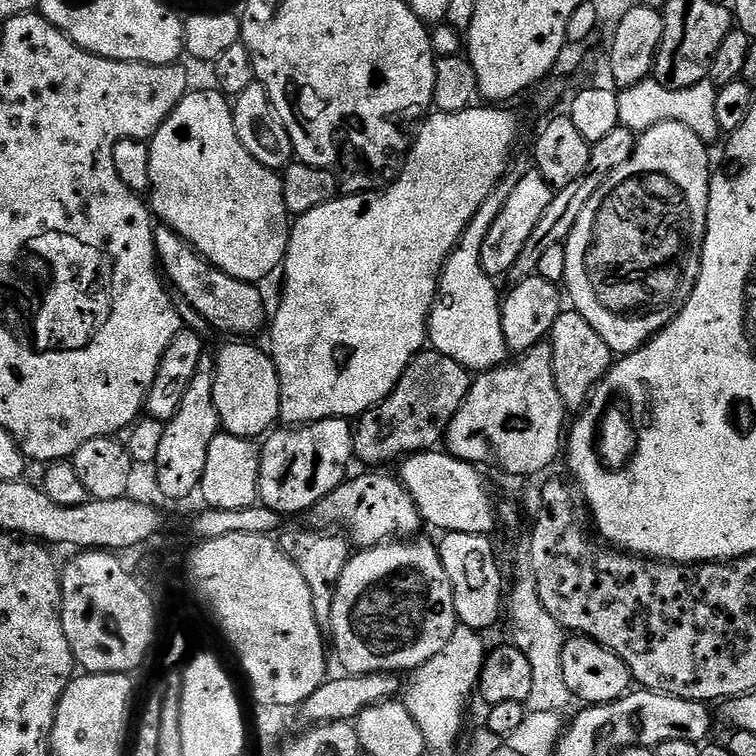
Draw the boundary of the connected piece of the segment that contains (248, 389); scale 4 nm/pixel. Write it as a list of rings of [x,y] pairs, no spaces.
[[[252,342],[228,343],[232,344],[214,356],[214,406],[223,431],[256,440],[271,433],[280,420],[280,375],[265,349],[255,348]]]

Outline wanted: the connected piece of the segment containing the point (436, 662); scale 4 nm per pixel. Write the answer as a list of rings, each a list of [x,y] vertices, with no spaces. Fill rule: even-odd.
[[[457,627],[450,642],[430,658],[422,667],[411,673],[412,689],[402,698],[410,714],[424,735],[425,745],[432,748],[452,748],[460,731],[464,728],[464,711],[468,708],[468,699],[477,691],[480,675],[484,669],[486,647],[479,631],[475,628]]]

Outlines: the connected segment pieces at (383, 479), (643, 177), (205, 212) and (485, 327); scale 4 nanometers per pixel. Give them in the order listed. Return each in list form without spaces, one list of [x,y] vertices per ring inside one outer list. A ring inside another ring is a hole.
[[[368,470],[365,476],[353,475],[345,479],[330,495],[311,508],[310,516],[317,520],[313,521],[320,526],[348,528],[344,530],[351,543],[360,550],[378,546],[389,538],[415,537],[419,533],[416,531],[422,528],[422,521],[414,498],[410,498],[410,494],[395,475],[383,476],[380,472],[383,471]]]
[[[662,122],[652,128],[647,128],[637,139],[634,154],[630,154],[628,161],[622,166],[618,166],[618,170],[614,170],[614,174],[610,174],[610,178],[606,178],[606,182],[602,182],[598,194],[594,194],[594,198],[590,198],[590,202],[586,202],[586,210],[582,210],[582,214],[578,214],[578,222],[574,222],[574,230],[568,235],[564,244],[566,274],[562,281],[567,299],[569,296],[572,299],[571,307],[578,314],[582,314],[582,318],[586,318],[586,322],[590,322],[590,326],[594,326],[594,330],[598,330],[602,342],[606,342],[606,346],[613,354],[627,354],[638,350],[656,333],[661,332],[686,306],[686,302],[698,282],[700,255],[704,249],[704,235],[708,229],[708,195],[713,174],[713,169],[708,168],[708,148],[709,145],[700,140],[698,134],[694,134],[694,130],[690,130],[678,122]]]
[[[189,90],[178,102],[178,106],[166,118],[166,122],[150,138],[148,149],[150,150],[150,208],[155,219],[161,225],[173,228],[185,242],[188,243],[198,255],[205,256],[219,272],[230,274],[236,280],[249,282],[261,282],[272,271],[279,269],[284,262],[284,255],[288,252],[288,238],[290,235],[290,213],[284,201],[284,181],[273,169],[262,166],[251,154],[244,149],[238,134],[234,130],[234,118],[232,117],[232,104],[229,97],[219,90],[212,92],[196,92]]]
[[[501,186],[482,202],[482,210],[474,214],[470,226],[456,243],[455,250],[444,264],[440,275],[440,289],[428,315],[428,340],[437,352],[454,358],[469,373],[479,374],[490,368],[499,368],[509,359],[510,349],[502,334],[502,292],[496,289],[497,281],[486,274],[482,266],[482,242],[494,226],[494,218],[502,214],[502,206],[508,197],[508,188]]]

